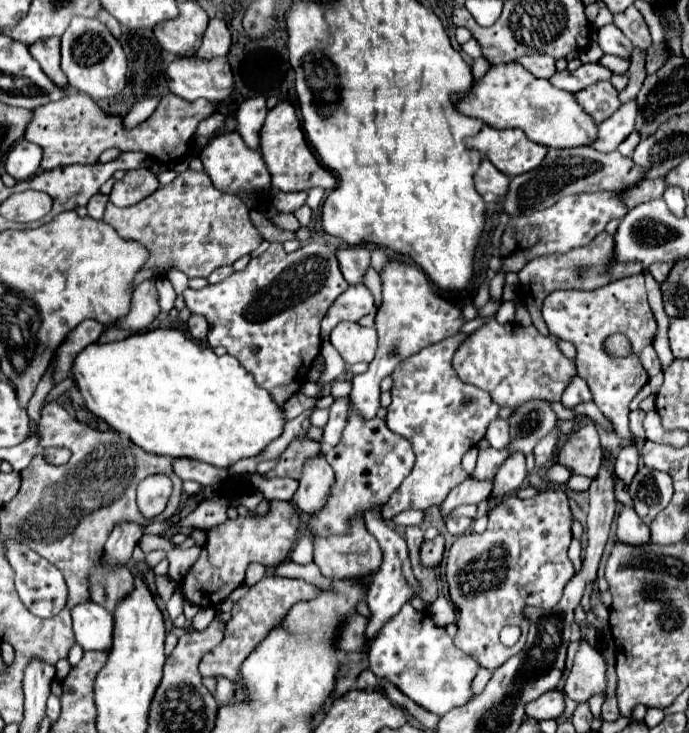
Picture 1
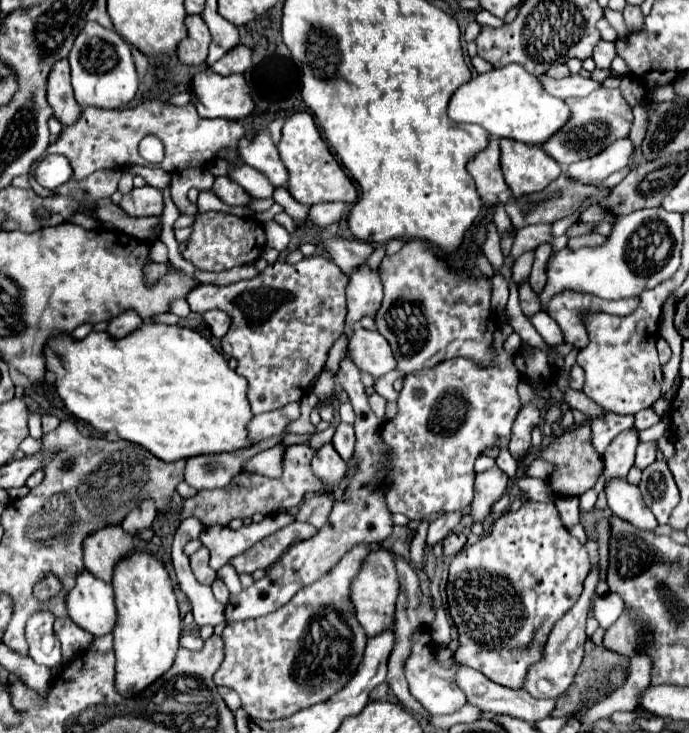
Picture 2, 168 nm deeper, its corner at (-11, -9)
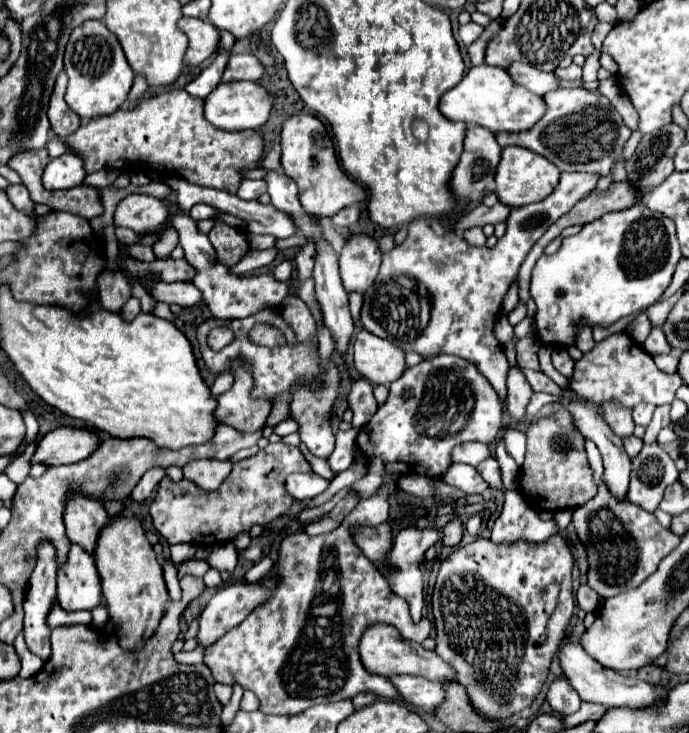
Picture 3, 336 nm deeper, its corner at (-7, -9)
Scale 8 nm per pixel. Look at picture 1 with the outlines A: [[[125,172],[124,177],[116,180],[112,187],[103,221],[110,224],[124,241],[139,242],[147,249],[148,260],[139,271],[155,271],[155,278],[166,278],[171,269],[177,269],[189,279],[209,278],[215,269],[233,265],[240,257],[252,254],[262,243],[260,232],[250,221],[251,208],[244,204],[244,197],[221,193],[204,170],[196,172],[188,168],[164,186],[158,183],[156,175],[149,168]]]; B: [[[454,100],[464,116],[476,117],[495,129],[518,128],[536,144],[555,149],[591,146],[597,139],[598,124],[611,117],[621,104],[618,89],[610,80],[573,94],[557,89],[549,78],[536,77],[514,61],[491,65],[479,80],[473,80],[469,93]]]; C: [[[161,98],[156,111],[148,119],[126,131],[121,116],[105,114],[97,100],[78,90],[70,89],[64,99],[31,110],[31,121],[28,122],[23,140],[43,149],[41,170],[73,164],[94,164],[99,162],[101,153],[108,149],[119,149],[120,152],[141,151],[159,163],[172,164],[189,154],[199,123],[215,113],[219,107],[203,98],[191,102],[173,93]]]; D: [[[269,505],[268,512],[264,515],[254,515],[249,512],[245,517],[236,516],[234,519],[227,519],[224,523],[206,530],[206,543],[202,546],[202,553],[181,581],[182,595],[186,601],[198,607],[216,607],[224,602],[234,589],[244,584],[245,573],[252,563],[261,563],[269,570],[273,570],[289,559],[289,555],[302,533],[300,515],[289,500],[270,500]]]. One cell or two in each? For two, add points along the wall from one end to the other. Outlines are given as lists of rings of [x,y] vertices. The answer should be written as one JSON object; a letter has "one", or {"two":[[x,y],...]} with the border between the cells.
{"A":{"two":[[161,186],[130,206],[121,207],[109,202]]},"B":{"two":[[576,94],[575,99],[579,105],[597,124]]},"C":"one","D":"one"}

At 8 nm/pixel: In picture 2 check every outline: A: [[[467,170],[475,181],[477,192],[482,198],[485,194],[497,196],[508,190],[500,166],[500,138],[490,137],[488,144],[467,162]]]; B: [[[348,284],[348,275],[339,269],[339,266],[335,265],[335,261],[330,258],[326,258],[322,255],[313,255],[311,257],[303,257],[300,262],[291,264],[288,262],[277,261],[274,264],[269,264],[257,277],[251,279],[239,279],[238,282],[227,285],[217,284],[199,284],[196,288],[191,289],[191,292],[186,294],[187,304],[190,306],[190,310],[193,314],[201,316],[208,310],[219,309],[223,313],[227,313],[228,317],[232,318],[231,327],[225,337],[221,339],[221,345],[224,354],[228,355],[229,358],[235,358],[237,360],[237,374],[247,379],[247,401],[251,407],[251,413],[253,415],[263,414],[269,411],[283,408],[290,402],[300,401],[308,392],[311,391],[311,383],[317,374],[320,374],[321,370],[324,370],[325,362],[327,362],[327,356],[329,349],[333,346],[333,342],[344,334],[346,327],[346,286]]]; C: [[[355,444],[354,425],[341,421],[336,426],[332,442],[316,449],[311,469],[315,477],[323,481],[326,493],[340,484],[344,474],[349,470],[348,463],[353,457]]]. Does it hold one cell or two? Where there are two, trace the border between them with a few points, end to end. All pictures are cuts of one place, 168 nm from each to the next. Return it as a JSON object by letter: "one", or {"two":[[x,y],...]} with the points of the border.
{"A":"one","B":"one","C":{"two":[[332,442],[331,445],[335,451],[347,463]]}}

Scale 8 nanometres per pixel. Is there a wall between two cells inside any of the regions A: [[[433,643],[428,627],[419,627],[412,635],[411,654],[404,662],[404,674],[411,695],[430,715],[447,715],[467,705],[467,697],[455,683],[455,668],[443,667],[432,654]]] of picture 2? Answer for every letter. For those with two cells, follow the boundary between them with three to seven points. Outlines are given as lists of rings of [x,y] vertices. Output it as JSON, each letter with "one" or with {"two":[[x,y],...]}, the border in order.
{"A":"one"}

